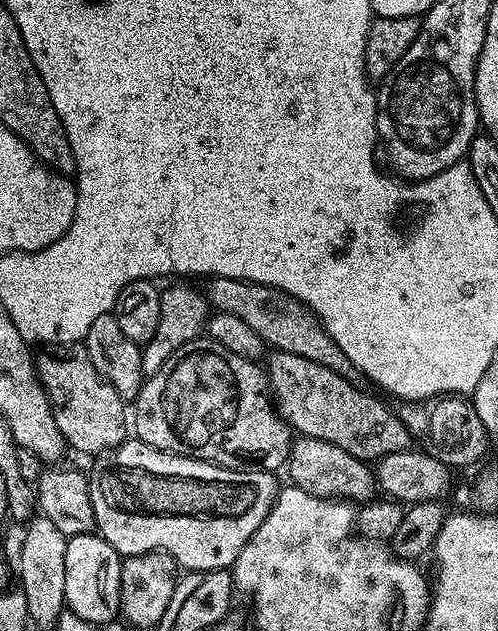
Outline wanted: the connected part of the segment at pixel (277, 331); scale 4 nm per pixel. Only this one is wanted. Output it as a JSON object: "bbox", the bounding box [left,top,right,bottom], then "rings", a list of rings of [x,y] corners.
{"bbox":[205,275,361,383],"rings":[[[220,275],[208,278],[206,283],[205,298],[208,304],[215,311],[233,313],[233,317],[241,317],[241,321],[245,321],[245,325],[249,325],[249,329],[253,329],[253,333],[257,333],[257,337],[261,337],[268,348],[297,353],[297,357],[309,357],[309,361],[317,361],[317,365],[333,369],[350,383],[360,382],[361,376],[353,361],[345,357],[345,353],[333,341],[333,337],[329,337],[327,330],[319,324],[319,319],[301,301],[277,290],[276,287],[266,287],[260,283]]]}

